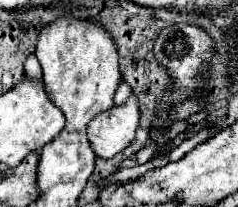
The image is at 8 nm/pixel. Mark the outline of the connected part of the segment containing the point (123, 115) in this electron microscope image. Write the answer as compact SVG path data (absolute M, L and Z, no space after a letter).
M130 97L118 109L110 109L94 117L88 125L88 141L96 157L112 159L116 153L124 151L134 139L138 119L140 111L136 97Z

